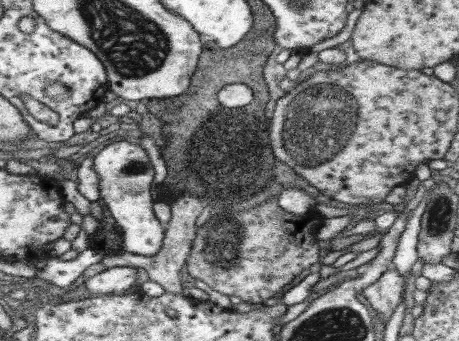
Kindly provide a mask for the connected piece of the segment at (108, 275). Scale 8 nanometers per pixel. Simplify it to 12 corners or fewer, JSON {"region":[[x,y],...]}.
{"region":[[111,267],[84,280],[91,295],[130,289],[135,267]]}

